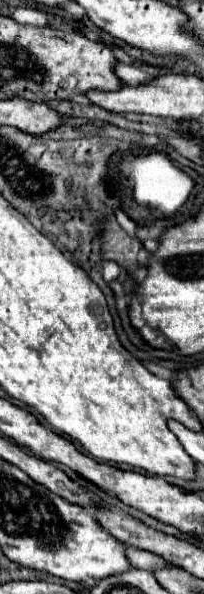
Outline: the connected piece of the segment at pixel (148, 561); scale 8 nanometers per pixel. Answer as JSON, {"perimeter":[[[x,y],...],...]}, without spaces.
{"perimeter":[[[125,547],[125,555],[129,557],[131,565],[141,567],[141,569],[151,569],[153,565],[155,565],[155,567],[159,567],[159,565],[167,563],[167,561],[163,561],[163,559],[161,559],[161,557],[157,557],[157,555],[149,553],[149,551],[135,549],[135,547]]]}

